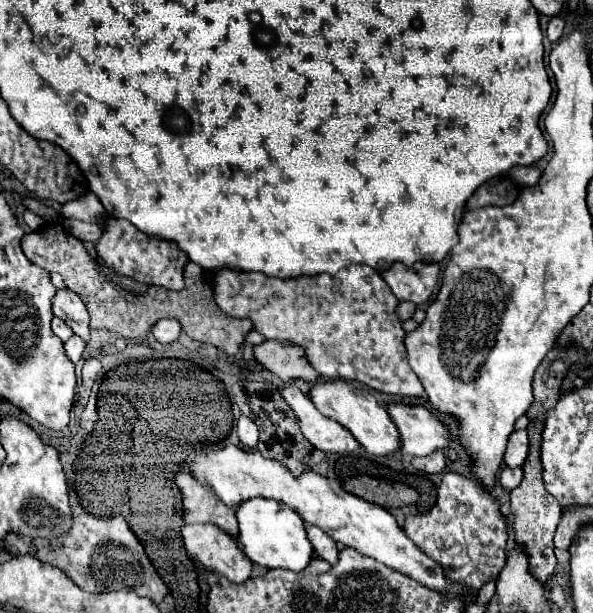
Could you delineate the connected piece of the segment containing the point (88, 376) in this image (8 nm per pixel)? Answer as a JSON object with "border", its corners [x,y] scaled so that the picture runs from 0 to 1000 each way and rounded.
{"border":[[[160,584],[147,586],[140,595],[140,631],[157,631],[174,595]]]}

